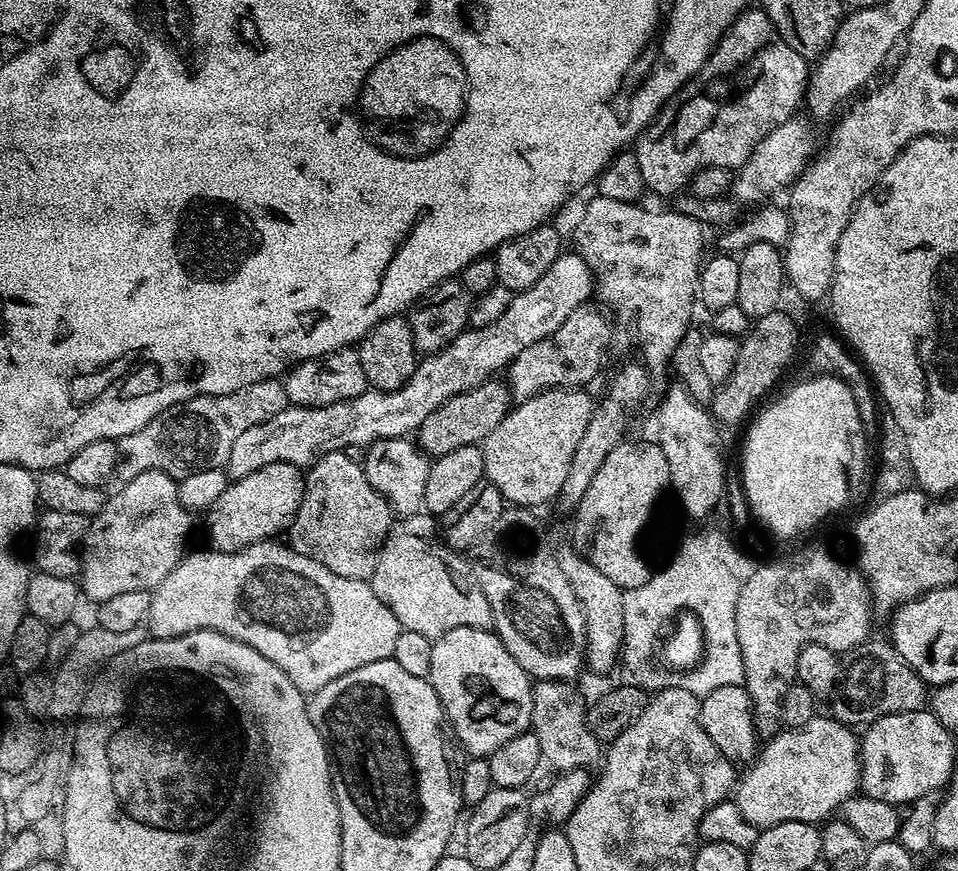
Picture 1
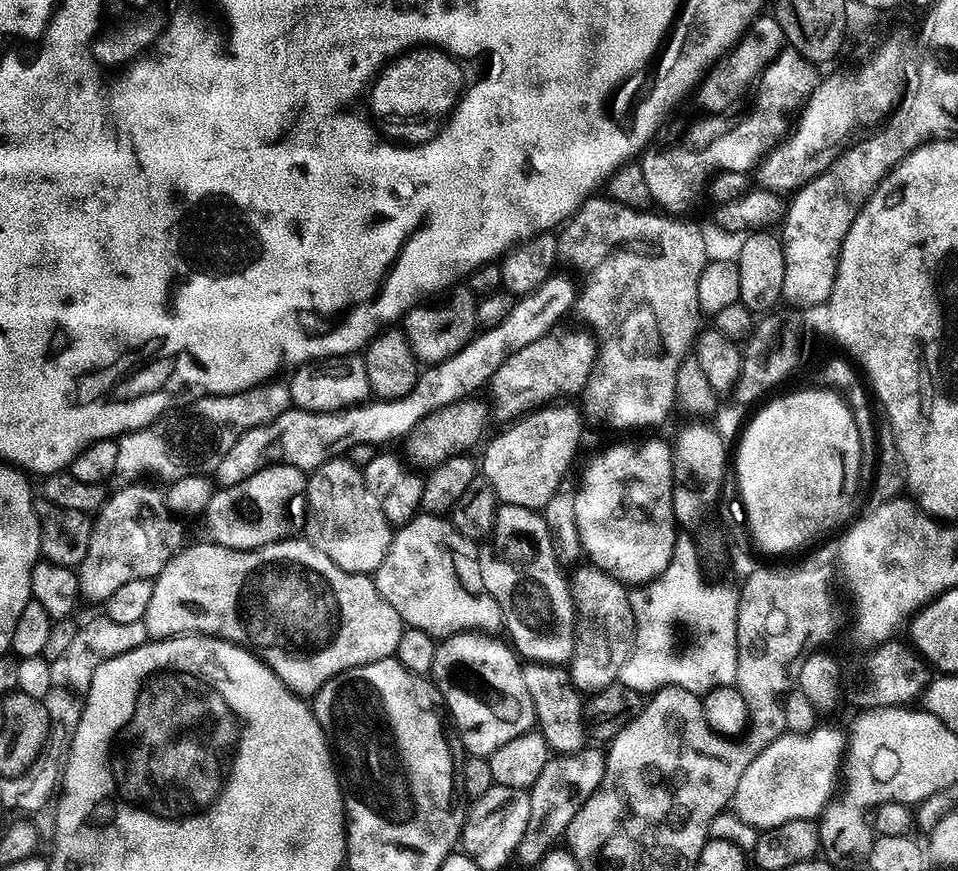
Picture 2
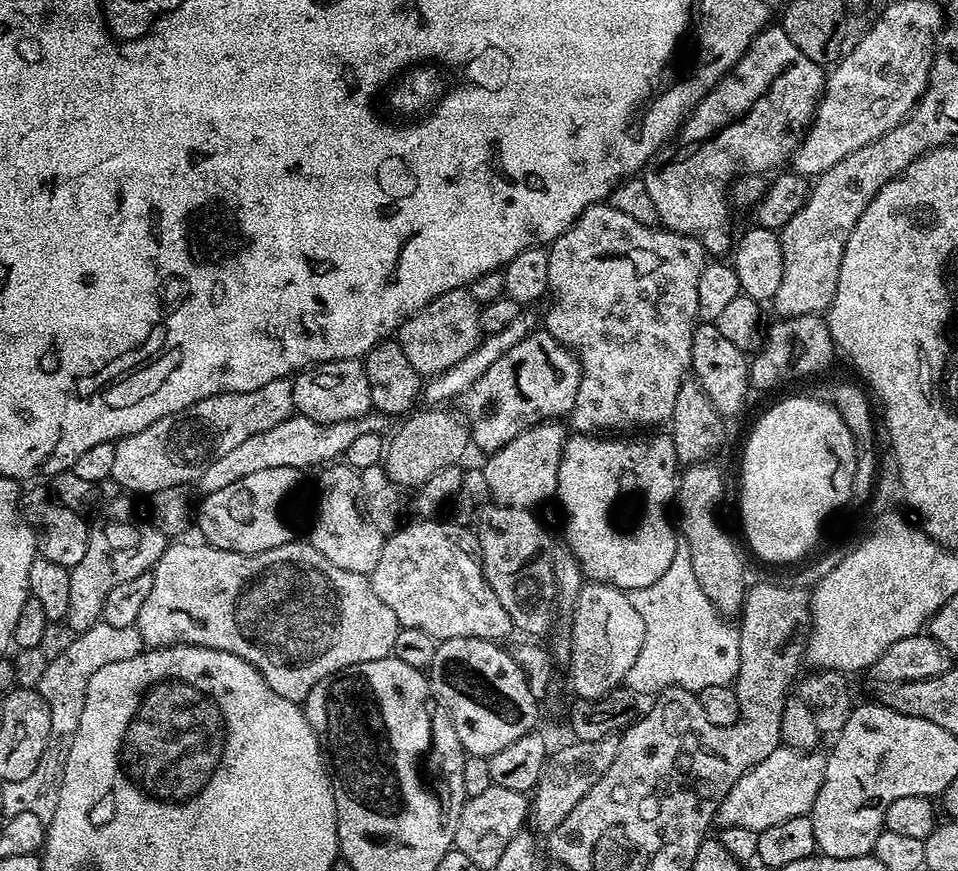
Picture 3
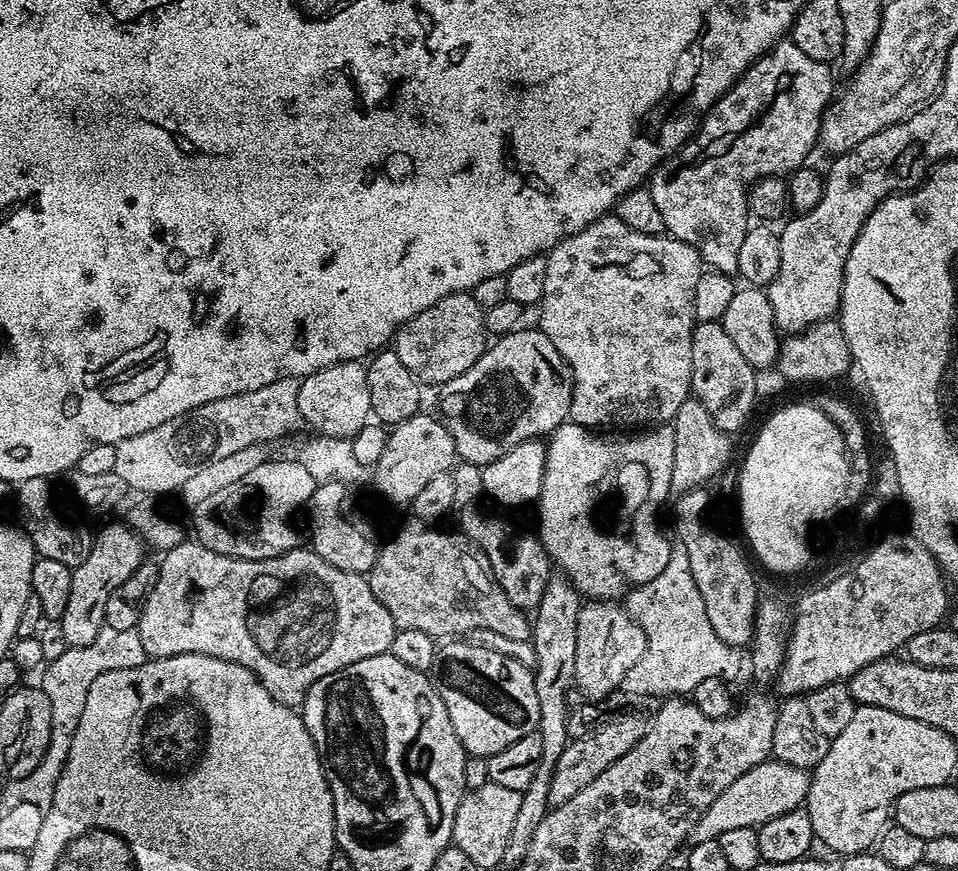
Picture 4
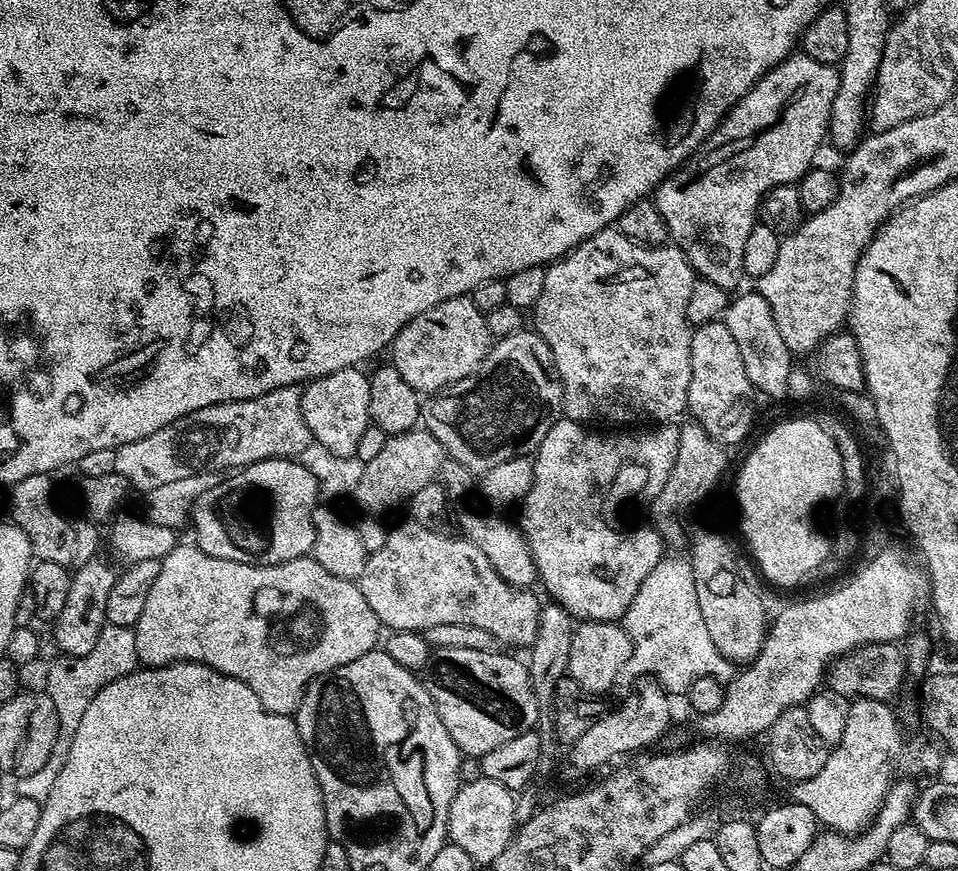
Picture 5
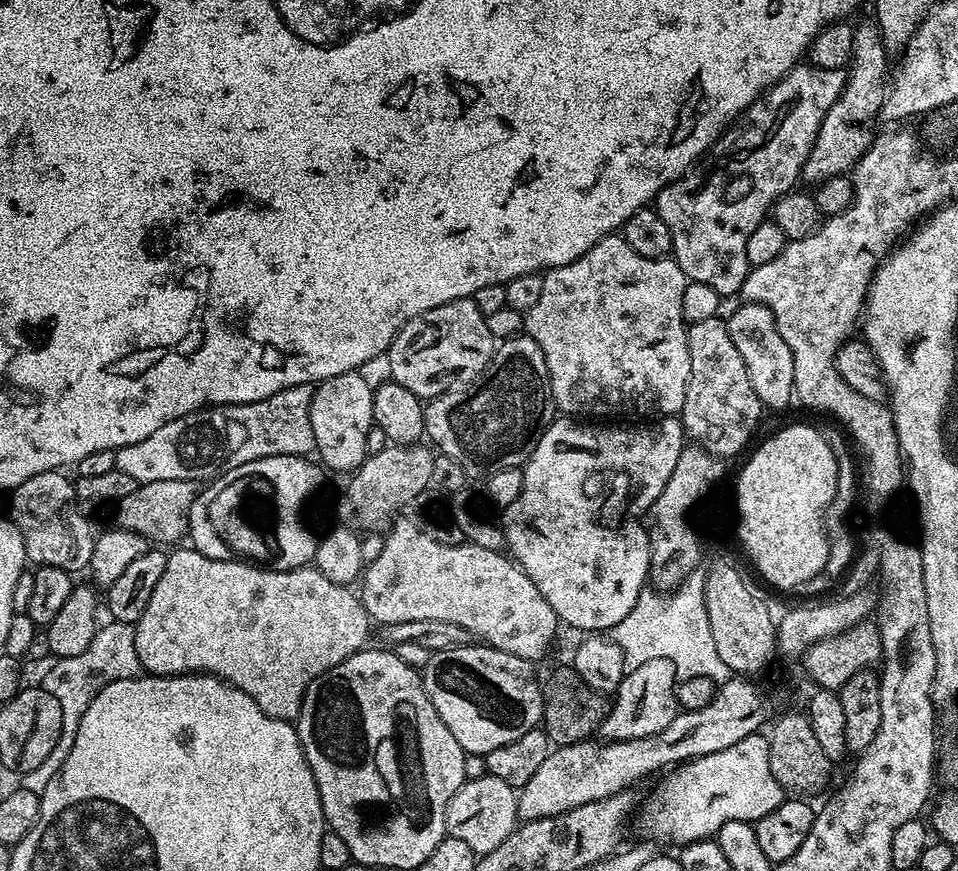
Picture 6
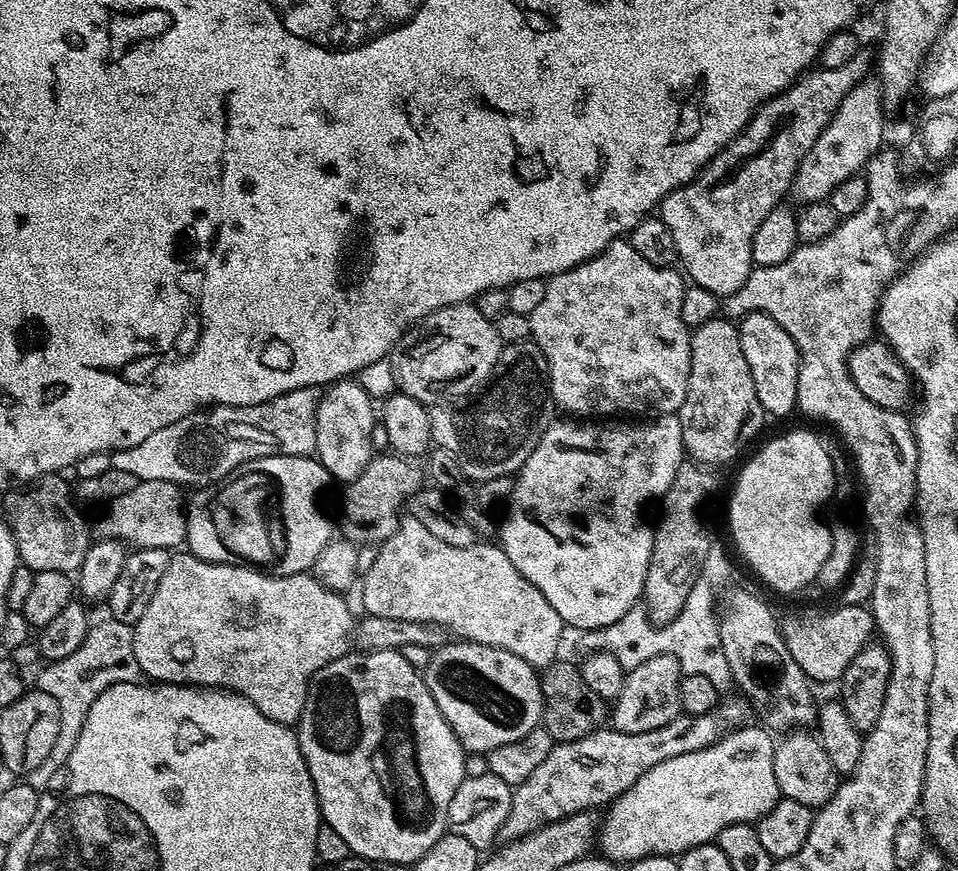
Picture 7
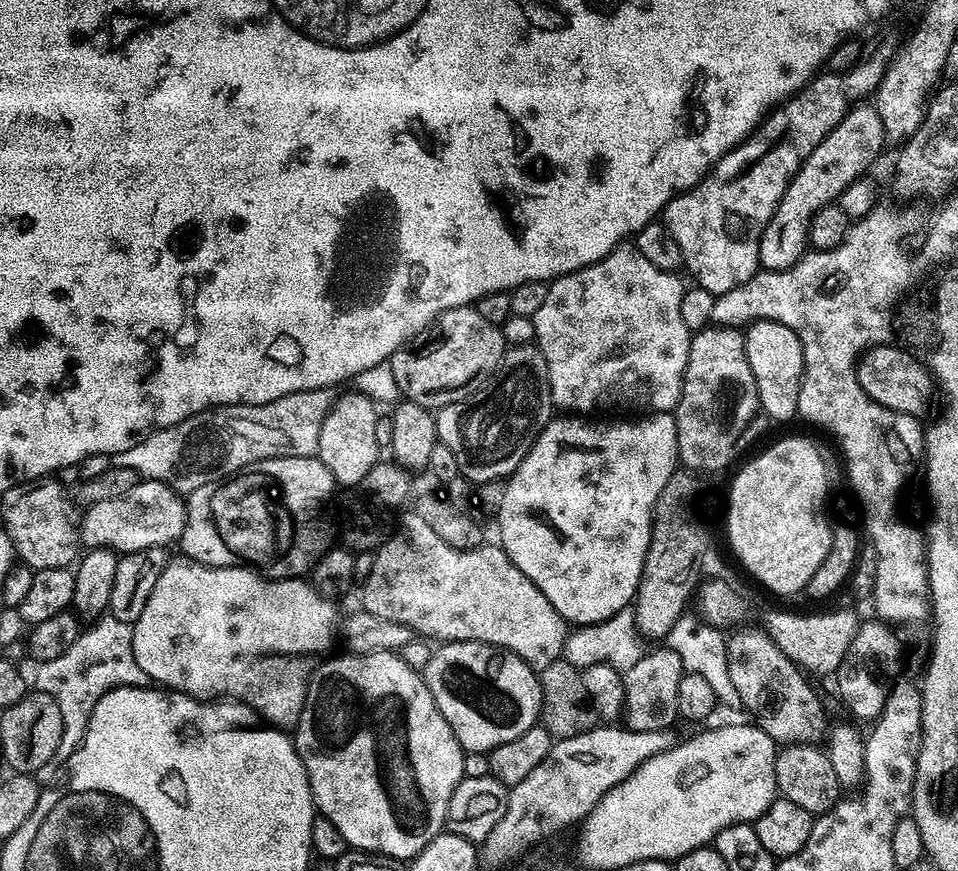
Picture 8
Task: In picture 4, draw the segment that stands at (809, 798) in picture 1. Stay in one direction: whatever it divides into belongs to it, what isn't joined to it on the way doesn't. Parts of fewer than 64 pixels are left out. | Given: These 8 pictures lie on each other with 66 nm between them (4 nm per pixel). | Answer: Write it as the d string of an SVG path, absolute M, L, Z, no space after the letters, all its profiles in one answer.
M769 758L763 764L754 766L738 782L730 782L714 802L710 802L706 814L698 818L698 822L690 830L687 838L689 845L698 842L710 842L718 839L726 830L738 830L741 826L757 829L770 822L770 818L778 818L787 812L797 811L807 801L809 773L798 766L790 766L786 762Z

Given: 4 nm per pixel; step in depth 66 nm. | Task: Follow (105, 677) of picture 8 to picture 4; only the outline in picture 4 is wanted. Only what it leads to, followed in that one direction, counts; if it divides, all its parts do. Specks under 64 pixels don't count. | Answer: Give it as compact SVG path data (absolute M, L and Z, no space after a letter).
M105 627L98 630L98 638L90 642L90 646L67 647L64 654L46 664L43 669L44 681L42 687L46 698L50 698L50 714L52 715L52 729L50 730L50 742L44 755L44 760L34 766L30 774L21 780L9 780L3 786L4 808L18 806L18 802L30 802L45 810L52 801L52 789L55 788L58 778L64 769L66 758L70 754L72 738L78 730L78 718L82 718L82 712L86 710L86 694L90 694L90 686L94 678L106 674L110 670L130 670L134 666L142 666L145 662L142 650L142 638L137 629L114 630Z

